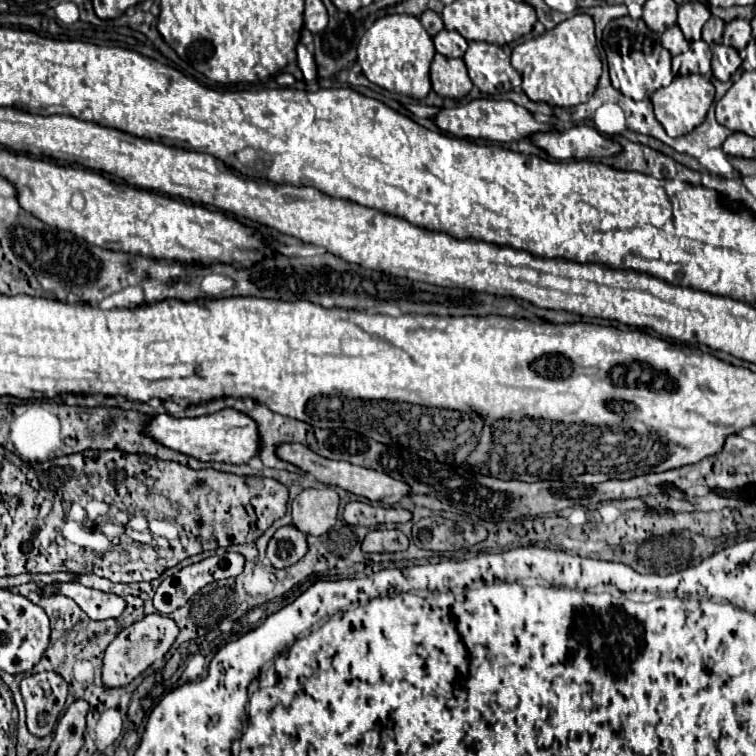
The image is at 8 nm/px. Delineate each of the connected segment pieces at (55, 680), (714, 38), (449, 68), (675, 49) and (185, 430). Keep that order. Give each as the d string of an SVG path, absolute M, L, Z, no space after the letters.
M39 672L21 680L21 694L27 708L27 728L33 736L49 736L59 720L69 684L55 672Z
M711 16L711 18L707 20L707 24L702 28L702 40L707 42L707 44L715 44L715 42L719 42L719 40L721 40L721 34L723 34L723 26L725 26L723 20Z
M435 54L431 62L431 86L439 96L459 100L473 88L473 82L461 58L447 58Z
M677 26L667 28L661 36L661 42L663 42L663 48L667 48L673 56L689 50L689 42L683 38L683 32Z
M223 408L219 412L213 412L207 416L197 416L197 418L175 418L169 414L157 414L157 416L151 416L151 422L145 426L145 432L155 442L159 442L175 452L193 456L201 462L245 464L259 450L257 424L249 416L245 416L233 408Z

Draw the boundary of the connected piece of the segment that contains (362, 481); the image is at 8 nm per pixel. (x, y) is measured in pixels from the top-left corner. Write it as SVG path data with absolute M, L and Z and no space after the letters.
M293 442L293 444L279 444L279 448L275 450L275 454L277 454L281 460L285 460L285 462L297 466L297 468L301 468L303 472L307 472L307 474L311 474L311 476L315 476L315 480L319 480L319 482L323 482L323 484L327 484L327 486L339 486L339 488L343 488L343 490L347 490L347 492L351 492L351 494L365 496L365 498L371 500L371 502L395 504L395 502L399 502L403 496L409 494L409 486L407 486L407 484L403 484L403 482L399 482L399 480L393 480L391 476L387 476L387 474L383 474L383 472L375 472L375 470L369 470L369 468L353 466L353 464L341 462L341 460L327 460L327 458L315 454L311 448L307 448L307 446L303 446L303 444L295 444L295 442Z

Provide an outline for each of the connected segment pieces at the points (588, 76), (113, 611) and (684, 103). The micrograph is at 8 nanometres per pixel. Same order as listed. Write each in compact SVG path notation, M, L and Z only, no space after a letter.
M579 12L557 24L553 30L517 44L511 54L511 64L521 74L521 88L533 102L545 102L561 108L571 108L587 102L593 96L601 76L601 60L593 18Z
M65 582L65 584L51 584L43 586L43 594L65 594L77 602L77 606L91 618L91 620L109 620L119 618L123 614L123 608L127 608L127 602L117 594L99 592L93 588L87 588L79 582Z
M689 74L689 76L675 76L669 86L653 92L651 102L655 108L655 118L661 122L665 132L669 136L683 136L705 120L705 114L713 104L713 98L715 98L713 84L699 74Z

